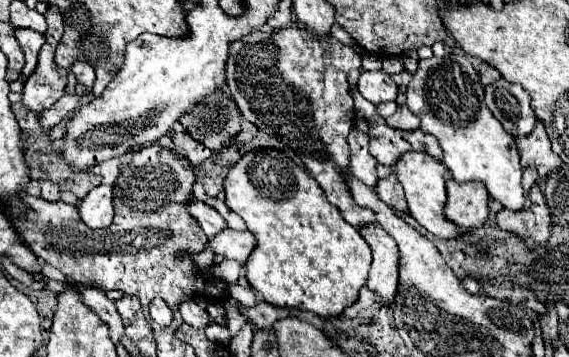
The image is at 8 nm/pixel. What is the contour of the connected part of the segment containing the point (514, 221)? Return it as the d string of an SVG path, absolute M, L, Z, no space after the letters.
M535 183L531 187L531 207L529 209L521 209L521 211L501 209L497 213L497 225L505 231L513 231L521 235L527 241L529 249L537 249L545 245L545 241L551 235L551 215L549 215L549 207L545 203L545 197L539 185Z

